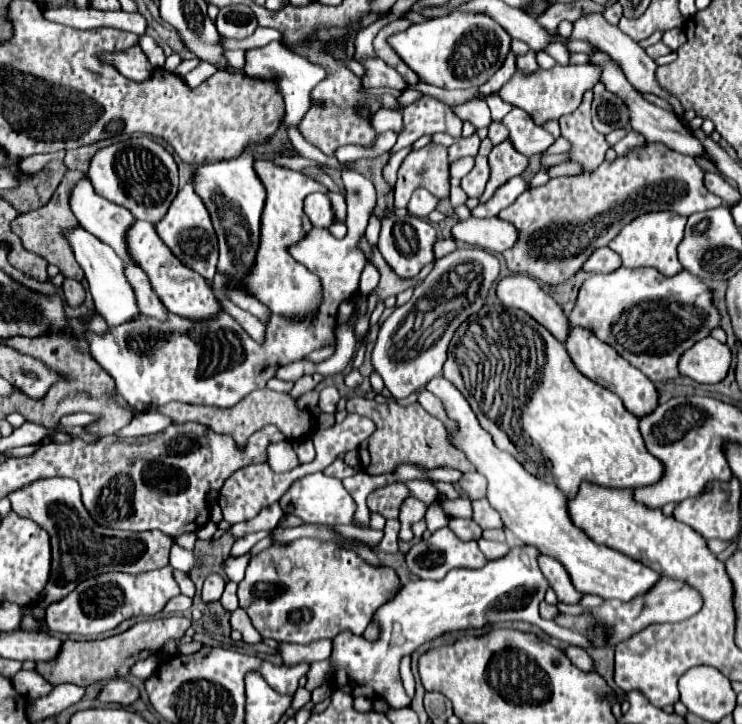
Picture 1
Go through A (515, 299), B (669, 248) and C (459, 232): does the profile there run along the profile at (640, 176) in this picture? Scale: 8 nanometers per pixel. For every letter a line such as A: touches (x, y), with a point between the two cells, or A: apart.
A: touches (531, 277)
B: touches (646, 213)
C: touches (514, 228)

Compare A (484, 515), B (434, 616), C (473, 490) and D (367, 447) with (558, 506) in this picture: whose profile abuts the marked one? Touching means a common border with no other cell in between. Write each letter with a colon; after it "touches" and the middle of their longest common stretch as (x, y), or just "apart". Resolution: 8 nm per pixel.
A: touches (495, 510)
B: touches (531, 545)
C: touches (483, 479)
D: touches (461, 451)

